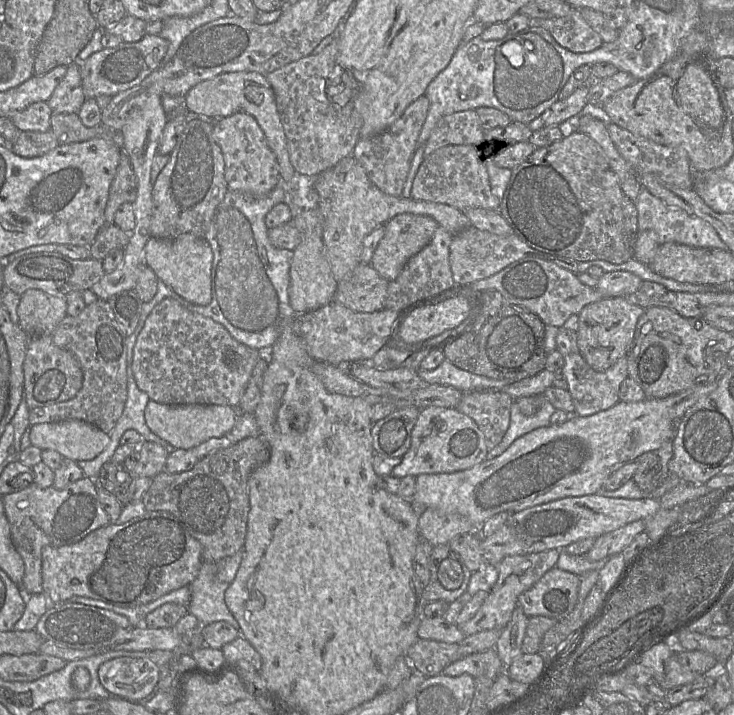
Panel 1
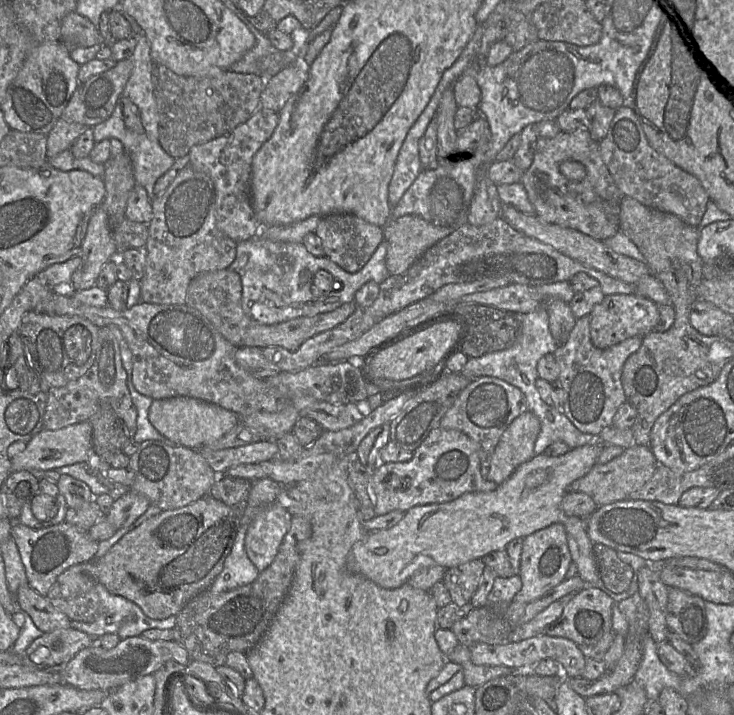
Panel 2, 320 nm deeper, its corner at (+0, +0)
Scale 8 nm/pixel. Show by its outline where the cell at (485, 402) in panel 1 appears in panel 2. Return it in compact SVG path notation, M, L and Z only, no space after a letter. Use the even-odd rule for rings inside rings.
M484 376L471 380L458 395L439 428L459 430L474 442L480 460L480 473L488 479L491 458L499 439L512 421L525 411L527 400L519 388L499 378Z

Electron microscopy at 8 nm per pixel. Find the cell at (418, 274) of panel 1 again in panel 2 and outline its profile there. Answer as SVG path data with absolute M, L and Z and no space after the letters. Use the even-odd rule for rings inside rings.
M502 217L482 226L466 223L430 247L404 273L389 276L383 281L379 285L378 297L370 306L357 307L343 323L310 337L296 350L269 346L262 348L262 353L280 371L299 371L321 362L323 355L332 349L359 338L375 323L427 298L447 284L468 283L485 278L506 278L511 283L536 287L569 281L578 273L585 273L597 280L605 296L636 294L634 284L586 267L552 246L514 230Z

